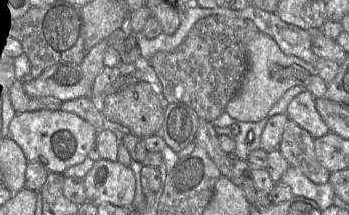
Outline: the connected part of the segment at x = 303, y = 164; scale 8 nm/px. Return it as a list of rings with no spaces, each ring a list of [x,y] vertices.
[[[290,119],[285,126],[278,150],[291,166],[299,168],[312,182],[329,182],[331,172],[317,159],[315,139],[307,130]]]

